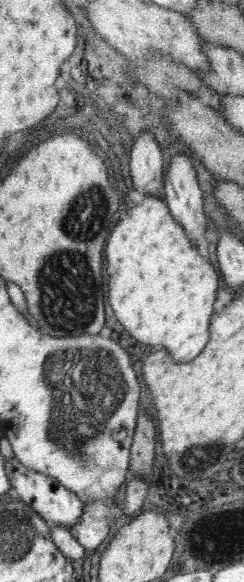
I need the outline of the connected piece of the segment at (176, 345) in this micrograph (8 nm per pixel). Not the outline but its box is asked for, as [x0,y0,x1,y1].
[105,196,218,363]

